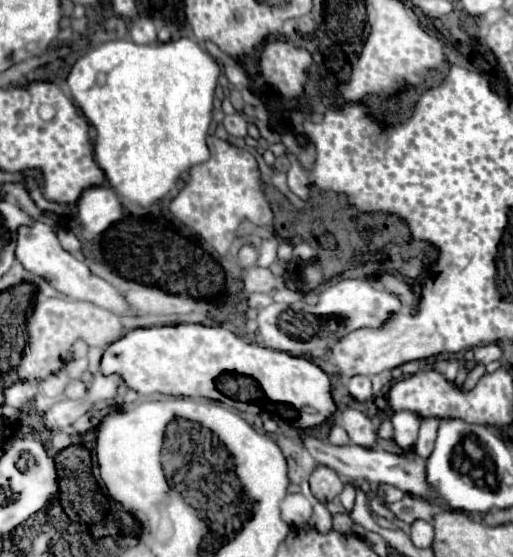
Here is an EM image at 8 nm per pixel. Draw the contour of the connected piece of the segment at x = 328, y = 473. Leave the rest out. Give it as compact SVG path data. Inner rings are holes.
M317 466L317 470L309 478L309 484L311 484L313 496L321 504L327 504L327 502L335 500L343 490L341 476L335 470L331 470L329 466Z

